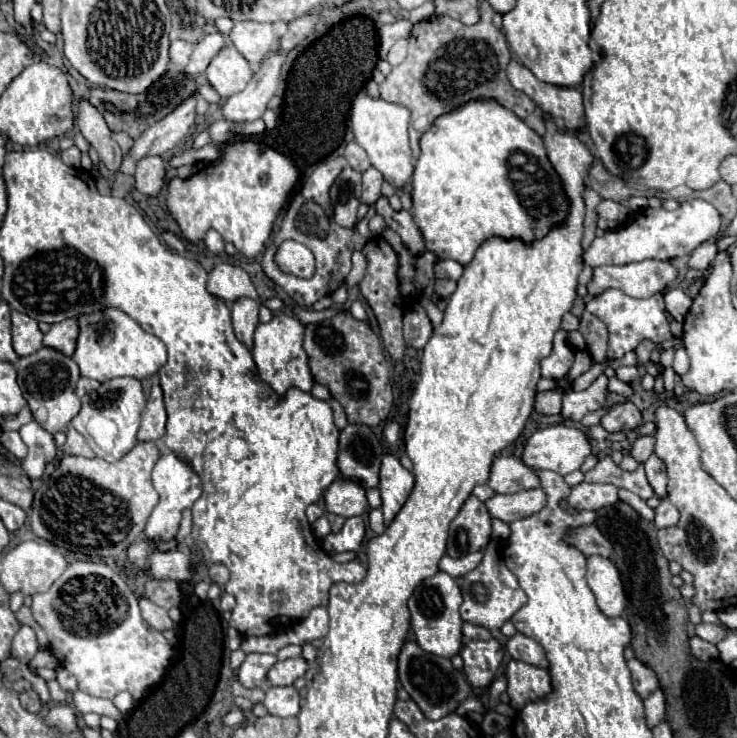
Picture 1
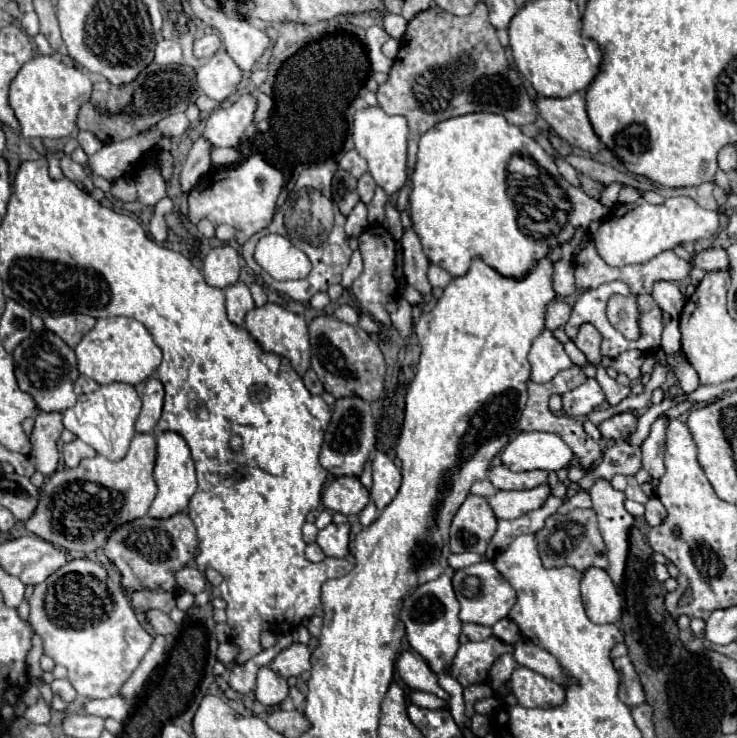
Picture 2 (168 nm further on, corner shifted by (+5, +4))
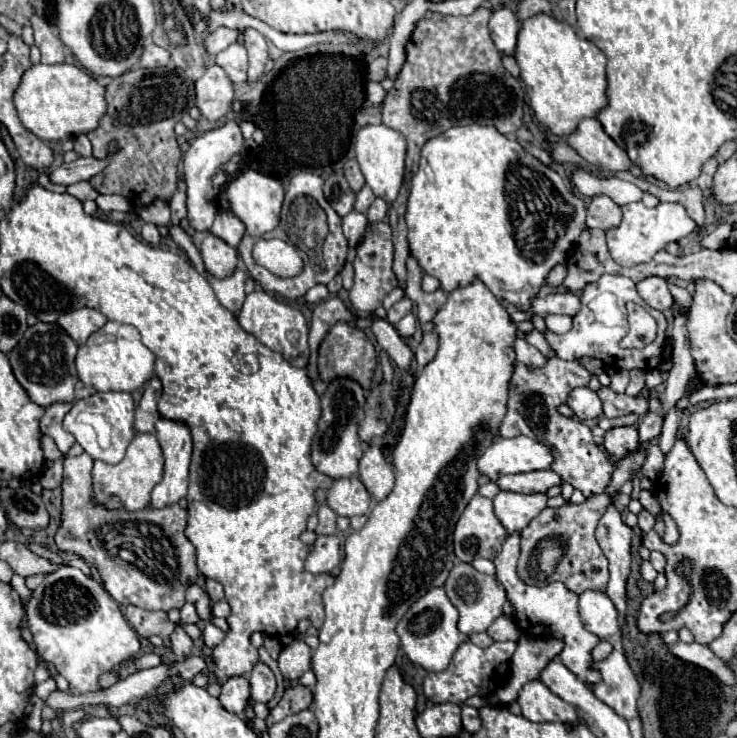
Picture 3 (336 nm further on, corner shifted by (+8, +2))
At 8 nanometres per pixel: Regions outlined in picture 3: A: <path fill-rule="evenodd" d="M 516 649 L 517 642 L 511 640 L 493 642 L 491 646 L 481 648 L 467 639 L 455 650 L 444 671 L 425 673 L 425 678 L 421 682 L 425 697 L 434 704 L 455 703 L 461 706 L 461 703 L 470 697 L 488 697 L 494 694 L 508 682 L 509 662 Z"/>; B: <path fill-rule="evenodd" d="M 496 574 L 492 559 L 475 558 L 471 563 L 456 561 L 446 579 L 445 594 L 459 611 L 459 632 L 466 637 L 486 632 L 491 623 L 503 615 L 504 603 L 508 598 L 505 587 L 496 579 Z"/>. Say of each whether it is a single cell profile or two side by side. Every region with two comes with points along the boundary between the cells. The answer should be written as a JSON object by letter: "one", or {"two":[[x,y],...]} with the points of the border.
{"A":"one","B":{"two":[[470,563],[481,572],[495,576]]}}

